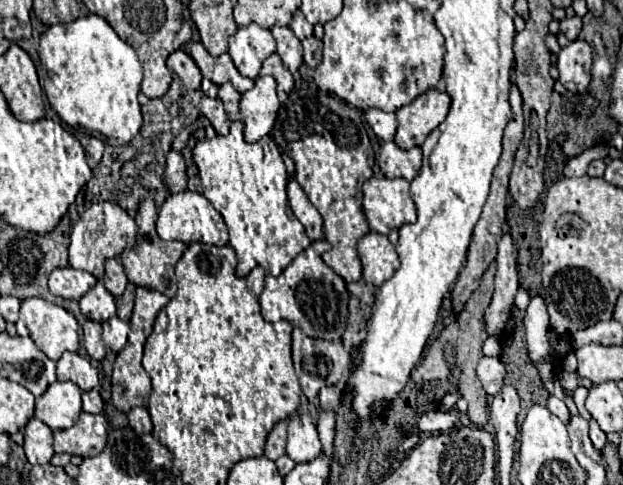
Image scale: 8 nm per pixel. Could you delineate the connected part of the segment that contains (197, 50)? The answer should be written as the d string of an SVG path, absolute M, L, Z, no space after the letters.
M200 41L190 43L190 57L194 59L194 63L198 65L198 69L202 71L202 75L206 79L210 79L214 85L222 85L222 83L232 83L240 93L252 89L254 79L244 77L238 73L238 69L234 67L232 59L228 53L220 55L220 57L212 57L204 45Z

